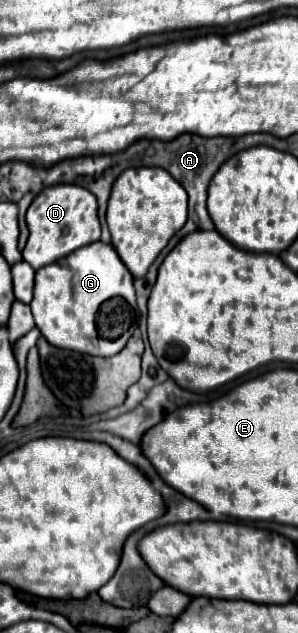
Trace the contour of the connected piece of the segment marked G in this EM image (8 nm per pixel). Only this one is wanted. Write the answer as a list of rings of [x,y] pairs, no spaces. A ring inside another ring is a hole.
[[[92,242],[78,248],[76,252],[40,268],[34,281],[30,308],[38,330],[52,346],[92,356],[114,356],[126,346],[128,340],[116,338],[122,338],[136,322],[134,276],[128,272],[112,244]],[[104,302],[110,302],[110,326],[106,318],[98,320]]]

